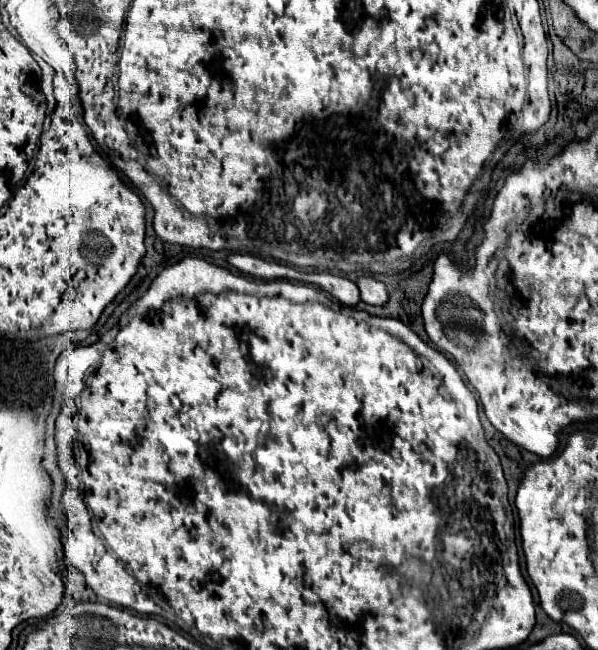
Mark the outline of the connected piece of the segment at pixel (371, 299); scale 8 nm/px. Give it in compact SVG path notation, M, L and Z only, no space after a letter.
M360 277L356 283L360 287L360 297L364 303L380 305L380 307L388 303L388 289L376 277Z

